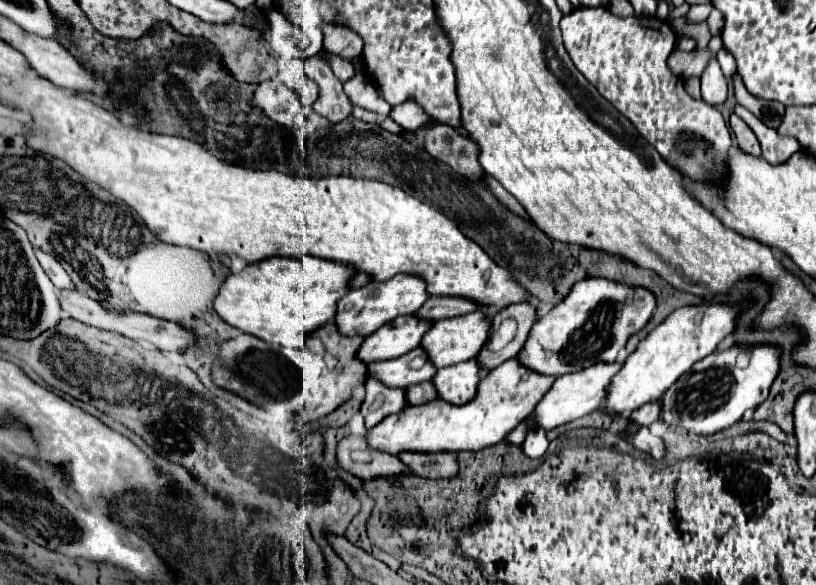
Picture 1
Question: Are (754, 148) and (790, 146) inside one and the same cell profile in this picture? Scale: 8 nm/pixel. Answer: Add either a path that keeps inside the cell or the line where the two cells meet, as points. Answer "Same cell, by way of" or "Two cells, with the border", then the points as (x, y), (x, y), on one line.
Two cells, with the border (733, 112), (741, 120), (744, 120), (747, 126), (755, 133), (761, 145), (762, 155)

